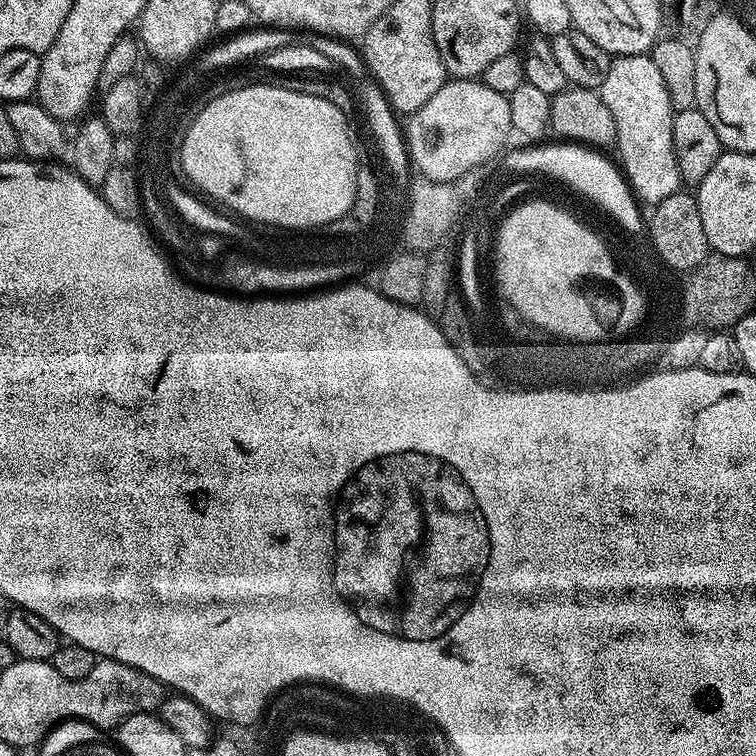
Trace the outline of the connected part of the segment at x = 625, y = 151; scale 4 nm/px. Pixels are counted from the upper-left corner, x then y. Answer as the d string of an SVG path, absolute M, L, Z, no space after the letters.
M651 55L617 56L610 66L610 74L606 74L606 82L598 89L602 102L610 109L616 127L615 151L620 151L619 167L627 179L627 184L635 199L641 205L657 206L675 192L681 191L682 181L678 168L678 158L674 148L674 126L672 118L674 109L670 102L670 94L666 94L666 82L662 82L662 74L658 66L654 66Z

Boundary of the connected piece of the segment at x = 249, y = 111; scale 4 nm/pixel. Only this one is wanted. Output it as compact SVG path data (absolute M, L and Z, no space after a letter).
M248 84L243 86L244 88L236 88L231 92L231 90L225 90L216 95L205 108L201 110L200 113L194 118L192 124L189 126L189 129L186 130L185 139L181 142L180 150L180 161L179 167L184 167L184 172L197 184L199 191L203 192L216 192L220 195L220 200L228 200L229 202L236 203L236 208L242 208L247 212L254 213L255 216L264 216L265 218L280 218L285 219L288 224L316 224L316 220L319 220L321 223L328 223L331 220L336 220L340 216L346 214L355 200L356 192L356 145L352 143L352 132L350 131L350 121L343 115L341 112L341 105L332 105L328 101L324 101L320 97L314 97L310 94L296 92L293 89L286 88L275 88L269 84Z

